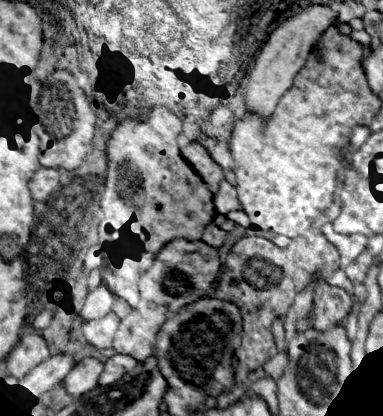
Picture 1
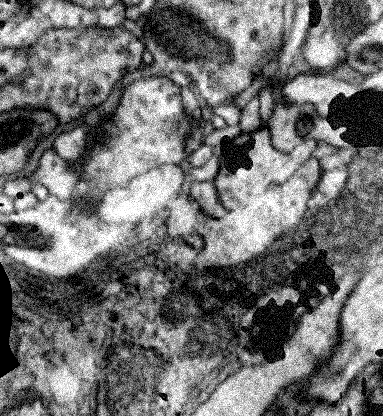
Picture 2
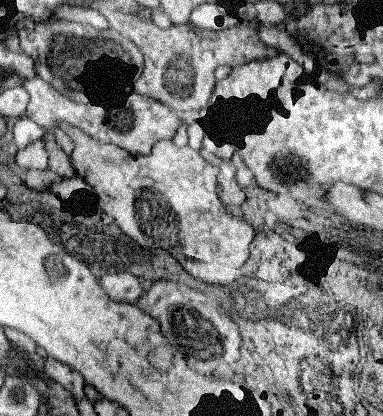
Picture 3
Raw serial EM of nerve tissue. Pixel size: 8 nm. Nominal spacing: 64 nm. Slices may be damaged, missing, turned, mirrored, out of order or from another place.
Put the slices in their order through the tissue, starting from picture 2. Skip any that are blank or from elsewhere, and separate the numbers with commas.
2, 1, 3

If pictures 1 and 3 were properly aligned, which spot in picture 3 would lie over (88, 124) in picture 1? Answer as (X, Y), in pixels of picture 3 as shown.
(202, 298)

